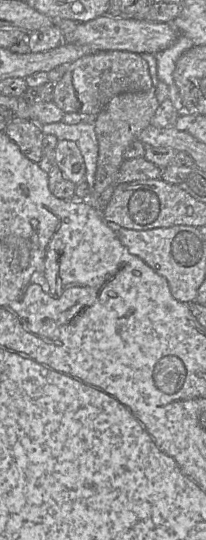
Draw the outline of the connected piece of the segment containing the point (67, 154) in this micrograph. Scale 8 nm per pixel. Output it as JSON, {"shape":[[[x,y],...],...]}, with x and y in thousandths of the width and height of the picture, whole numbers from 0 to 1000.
{"shape":[[[282,259],[262,304],[306,326],[364,343],[383,341],[417,320],[417,307],[388,276],[359,261]]]}

